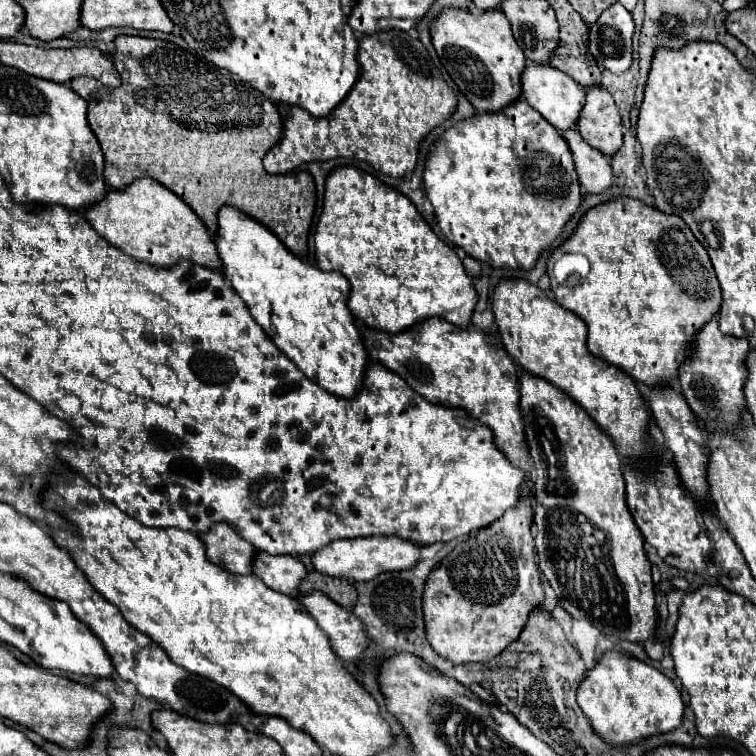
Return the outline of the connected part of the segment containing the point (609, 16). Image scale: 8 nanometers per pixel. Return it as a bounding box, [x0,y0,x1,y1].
[589,1,633,73]

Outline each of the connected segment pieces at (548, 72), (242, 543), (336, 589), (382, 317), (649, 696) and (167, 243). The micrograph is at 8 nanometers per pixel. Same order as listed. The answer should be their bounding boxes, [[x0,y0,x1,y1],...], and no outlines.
[[521,63,585,131],[201,525,255,575],[299,569,357,609],[315,167,477,333],[577,651,685,745],[83,177,221,269]]

